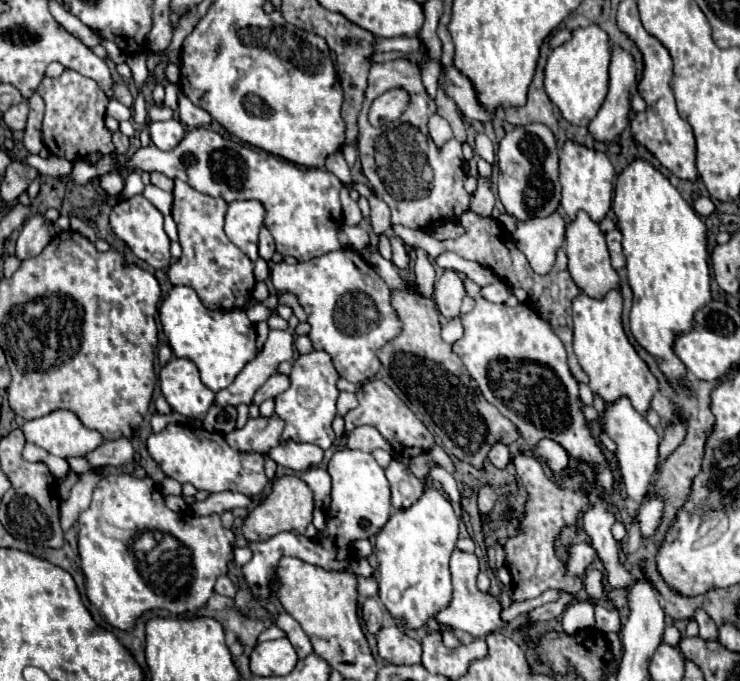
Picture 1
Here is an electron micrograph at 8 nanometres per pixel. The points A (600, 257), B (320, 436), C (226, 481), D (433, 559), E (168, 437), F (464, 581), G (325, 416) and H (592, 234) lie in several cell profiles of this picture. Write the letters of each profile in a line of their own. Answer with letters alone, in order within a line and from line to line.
A H
B G
C E
D
F

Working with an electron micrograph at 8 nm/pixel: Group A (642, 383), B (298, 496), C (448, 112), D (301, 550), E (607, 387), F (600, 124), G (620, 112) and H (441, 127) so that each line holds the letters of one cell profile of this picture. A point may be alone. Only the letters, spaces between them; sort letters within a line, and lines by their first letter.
A E
B
C
D
F G
H

